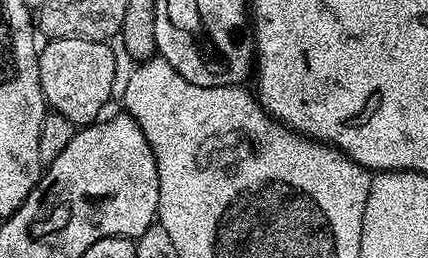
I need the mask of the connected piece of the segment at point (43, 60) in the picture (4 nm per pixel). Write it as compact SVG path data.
M47 39L39 51L39 84L43 100L54 114L69 117L76 125L90 125L104 114L103 106L111 99L115 87L115 51L107 41L84 39Z

